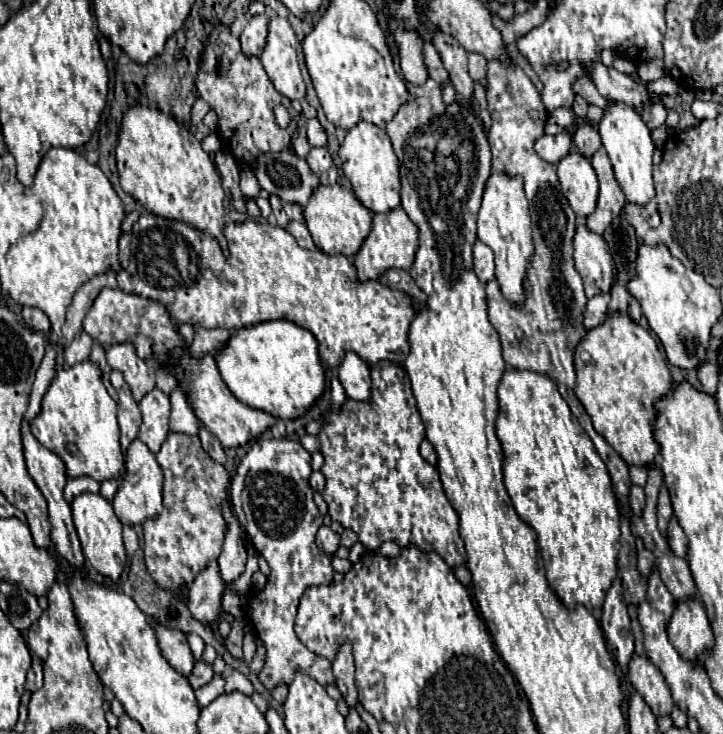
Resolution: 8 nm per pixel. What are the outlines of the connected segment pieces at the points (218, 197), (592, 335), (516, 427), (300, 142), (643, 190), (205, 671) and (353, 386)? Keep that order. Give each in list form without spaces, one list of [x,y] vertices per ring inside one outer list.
[[[140,103],[128,107],[118,131],[116,163],[122,189],[142,203],[146,211],[180,219],[224,243],[224,189],[218,169],[182,121]]]
[[[608,313],[608,319],[586,333],[580,345],[574,351],[574,367],[576,367],[576,397],[584,405],[586,413],[592,417],[592,425],[598,435],[602,435],[610,447],[626,461],[628,467],[652,467],[654,459],[660,451],[660,445],[654,437],[654,419],[658,415],[656,403],[670,393],[672,377],[666,367],[666,361],[654,341],[654,337],[642,329],[640,325],[624,319],[624,315]]]
[[[506,369],[500,383],[498,383],[498,405],[500,405],[500,413],[498,413],[498,419],[496,419],[496,435],[498,435],[498,441],[500,441],[502,451],[504,451],[504,485],[506,485],[506,491],[510,495],[512,505],[518,511],[520,519],[526,521],[536,531],[536,541],[538,541],[538,547],[540,547],[540,553],[542,553],[542,559],[544,559],[544,565],[546,565],[546,579],[548,579],[550,587],[562,599],[562,603],[566,607],[574,607],[578,603],[582,603],[586,609],[602,607],[606,591],[610,589],[610,585],[612,585],[612,581],[618,573],[616,559],[618,559],[618,549],[620,549],[618,501],[616,501],[616,495],[614,495],[614,489],[612,489],[612,483],[610,483],[608,469],[604,467],[604,461],[600,459],[600,455],[596,455],[596,449],[592,447],[592,441],[588,439],[588,435],[580,427],[580,423],[578,423],[578,433],[576,433],[576,417],[572,415],[568,403],[564,403],[562,395],[558,393],[554,379],[550,379],[548,375],[538,373],[538,371],[528,371],[528,369]]]
[[[300,129],[300,131],[296,133],[296,137],[292,139],[292,149],[294,149],[294,153],[300,155],[300,157],[306,157],[306,155],[308,155],[308,151],[310,151],[310,143],[308,143],[308,139],[306,139],[304,129]]]
[[[612,103],[604,119],[598,125],[598,133],[602,139],[604,149],[608,151],[608,157],[614,167],[616,181],[624,193],[626,203],[634,203],[640,207],[646,207],[652,197],[656,197],[654,185],[652,185],[652,153],[654,153],[654,143],[650,139],[650,131],[642,117],[636,113],[636,109],[624,105],[624,103]]]
[[[200,659],[200,661],[194,665],[194,671],[192,671],[192,675],[188,677],[188,681],[190,681],[190,685],[192,685],[194,689],[198,689],[198,687],[210,683],[212,677],[214,677],[212,665],[210,665],[210,663],[204,663],[204,661]]]
[[[346,351],[346,357],[338,367],[338,379],[350,399],[356,399],[356,401],[368,399],[370,395],[368,365],[354,351]]]

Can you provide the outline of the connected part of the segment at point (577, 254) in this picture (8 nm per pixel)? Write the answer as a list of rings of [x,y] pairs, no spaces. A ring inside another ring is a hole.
[[[582,223],[574,235],[574,261],[584,279],[586,297],[592,299],[600,293],[608,293],[612,287],[612,255],[604,239],[588,231]]]

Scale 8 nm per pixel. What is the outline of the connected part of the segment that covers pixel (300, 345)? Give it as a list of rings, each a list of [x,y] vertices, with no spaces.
[[[262,321],[236,329],[214,353],[218,371],[238,401],[280,419],[296,419],[324,391],[324,367],[314,335],[292,321]]]

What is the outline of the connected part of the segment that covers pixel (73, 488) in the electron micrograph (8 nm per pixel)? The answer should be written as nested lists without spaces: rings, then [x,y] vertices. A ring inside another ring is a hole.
[[[70,477],[66,487],[64,487],[64,499],[68,499],[68,503],[70,503],[74,497],[78,497],[78,495],[82,495],[86,491],[98,493],[100,483],[96,479],[92,479],[92,477]]]

